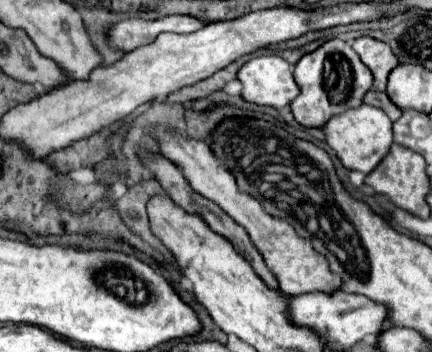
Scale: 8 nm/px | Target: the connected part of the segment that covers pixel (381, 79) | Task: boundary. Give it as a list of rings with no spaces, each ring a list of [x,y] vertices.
[[[362,36],[362,38],[358,38],[354,42],[352,48],[360,56],[360,60],[370,68],[370,72],[374,76],[372,88],[376,92],[384,92],[386,90],[386,82],[388,82],[388,74],[398,66],[398,60],[392,54],[390,46],[386,42]]]

